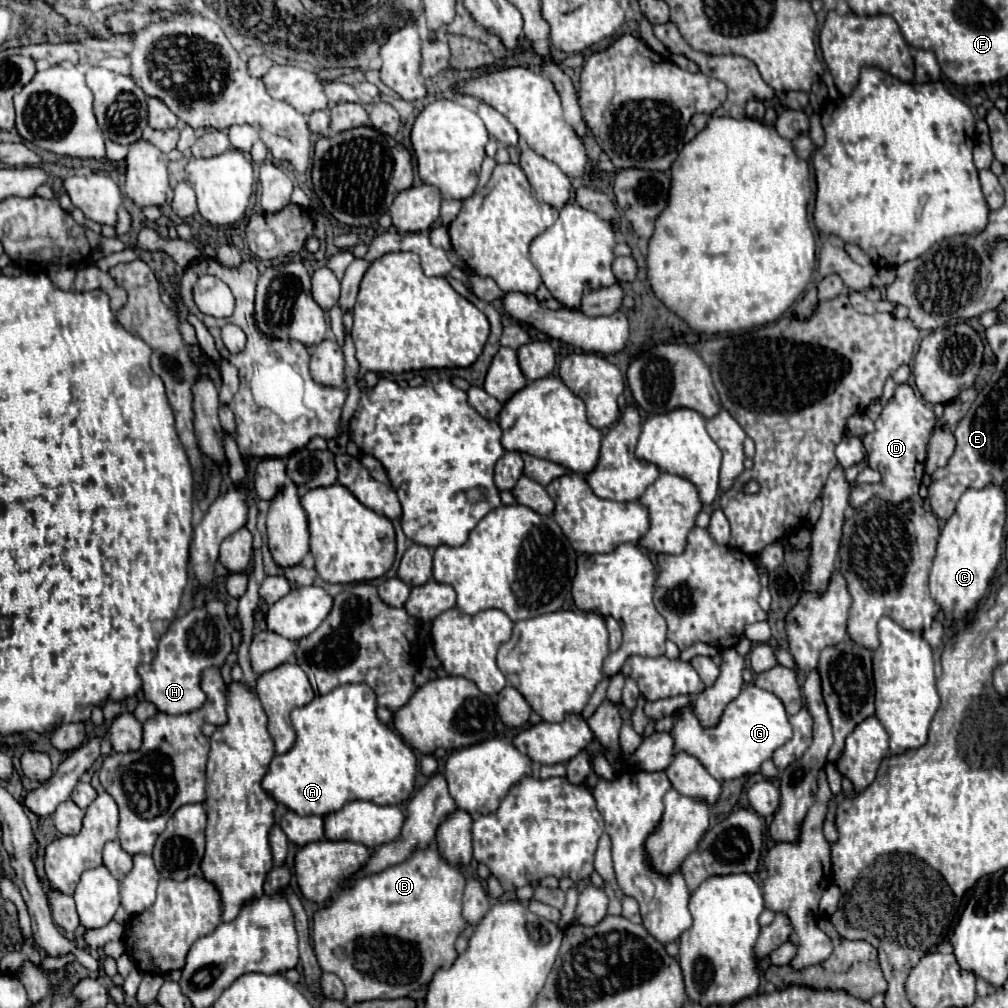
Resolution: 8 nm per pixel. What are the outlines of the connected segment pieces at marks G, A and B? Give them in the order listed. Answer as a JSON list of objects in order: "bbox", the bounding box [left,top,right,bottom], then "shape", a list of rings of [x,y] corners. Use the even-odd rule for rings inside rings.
[{"bbox":[670,684,792,782],"shape":[[[748,684],[742,688],[740,696],[726,706],[718,726],[704,730],[698,724],[692,706],[686,706],[682,708],[682,716],[670,734],[674,738],[676,750],[684,750],[690,756],[698,758],[700,764],[704,764],[704,768],[722,782],[760,772],[762,762],[770,760],[774,756],[774,750],[792,738],[792,726],[786,708],[776,694]]]},{"bbox":[262,684,418,816],"shape":[[[344,684],[340,688],[334,688],[332,692],[324,694],[324,696],[316,696],[310,704],[302,706],[302,708],[294,708],[290,718],[292,718],[292,726],[296,730],[296,744],[286,752],[286,754],[276,754],[270,762],[270,768],[262,780],[262,788],[280,804],[284,804],[286,808],[290,808],[292,812],[300,812],[300,816],[308,816],[308,814],[316,814],[316,816],[326,816],[330,812],[340,810],[346,802],[350,800],[372,800],[374,804],[402,804],[410,798],[412,790],[414,790],[414,776],[416,776],[416,766],[418,760],[414,756],[412,746],[408,746],[400,734],[396,734],[392,728],[388,728],[386,724],[380,722],[378,714],[376,714],[376,694],[372,692],[372,688],[368,688],[368,684]]]},{"bbox":[312,848,468,1006],"shape":[[[424,848],[424,850],[416,850],[408,860],[404,860],[402,864],[396,864],[396,866],[390,866],[378,874],[368,874],[368,876],[362,876],[358,880],[354,880],[350,886],[344,886],[328,904],[324,904],[320,910],[314,912],[314,934],[312,934],[312,940],[314,940],[314,952],[316,952],[316,958],[318,958],[318,964],[322,968],[322,972],[334,972],[336,976],[340,976],[340,980],[344,982],[346,986],[346,1004],[352,1006],[354,1002],[360,1002],[360,1000],[374,1000],[374,998],[390,998],[390,1000],[396,1000],[396,998],[406,998],[410,992],[414,990],[420,990],[422,986],[426,986],[432,978],[432,974],[438,970],[438,968],[450,968],[454,962],[456,962],[456,948],[454,948],[454,942],[456,938],[462,934],[462,930],[468,926],[468,922],[464,920],[462,916],[462,892],[464,892],[464,876],[458,868],[454,868],[452,864],[448,864],[440,852],[436,848]]]}]

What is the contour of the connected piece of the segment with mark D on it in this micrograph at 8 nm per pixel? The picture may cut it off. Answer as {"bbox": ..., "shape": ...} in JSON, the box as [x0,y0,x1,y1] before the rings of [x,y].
{"bbox":[850,384,936,510],"shape":[[[902,384],[896,388],[896,394],[884,406],[880,418],[876,420],[876,430],[862,438],[866,454],[868,454],[868,464],[870,468],[882,474],[882,480],[878,484],[854,486],[850,494],[850,504],[854,510],[860,510],[872,498],[898,504],[918,494],[922,474],[924,474],[924,460],[918,458],[918,452],[920,454],[926,452],[935,424],[936,416],[930,404],[916,396],[908,384]]]}

